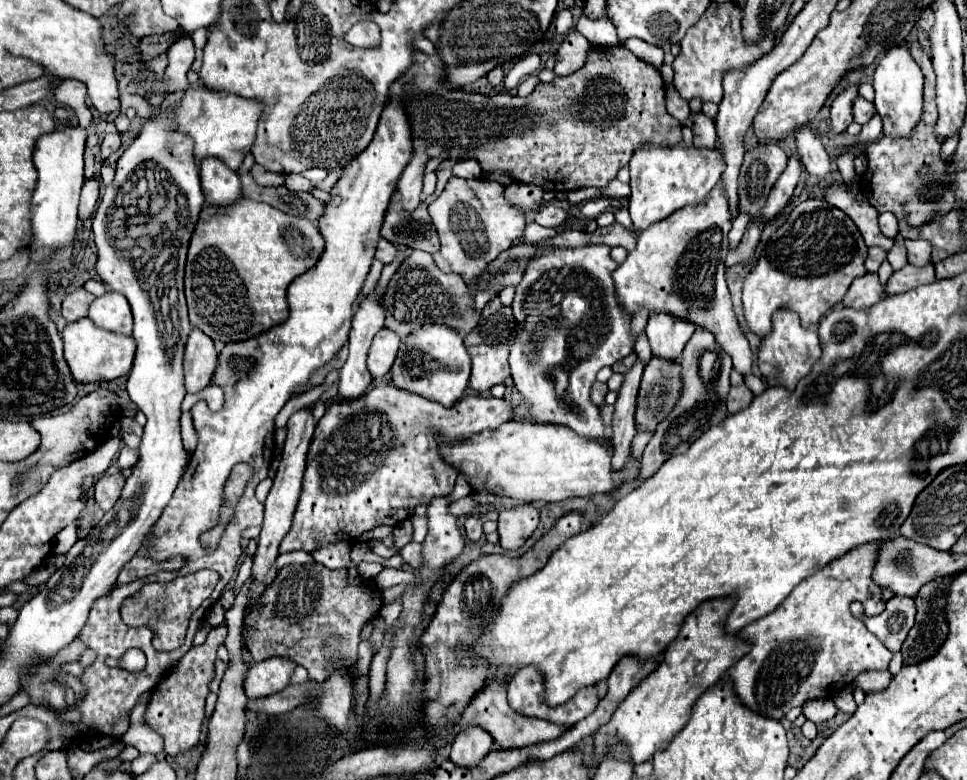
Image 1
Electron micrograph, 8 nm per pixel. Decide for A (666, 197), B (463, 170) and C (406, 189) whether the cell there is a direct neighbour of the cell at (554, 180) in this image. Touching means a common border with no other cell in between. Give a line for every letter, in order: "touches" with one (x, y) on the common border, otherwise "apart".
A: touches (652, 143)
B: touches (471, 158)
C: touches (423, 151)

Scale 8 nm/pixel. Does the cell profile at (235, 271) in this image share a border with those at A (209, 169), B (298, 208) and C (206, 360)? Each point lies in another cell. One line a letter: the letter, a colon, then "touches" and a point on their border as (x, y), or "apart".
A: touches (221, 205)
B: touches (279, 209)
C: touches (204, 333)

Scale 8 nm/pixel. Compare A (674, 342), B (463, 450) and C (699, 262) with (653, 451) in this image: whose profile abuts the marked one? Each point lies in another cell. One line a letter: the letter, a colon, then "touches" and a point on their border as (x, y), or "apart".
A: touches (686, 344)
B: touches (637, 471)
C: touches (718, 344)

